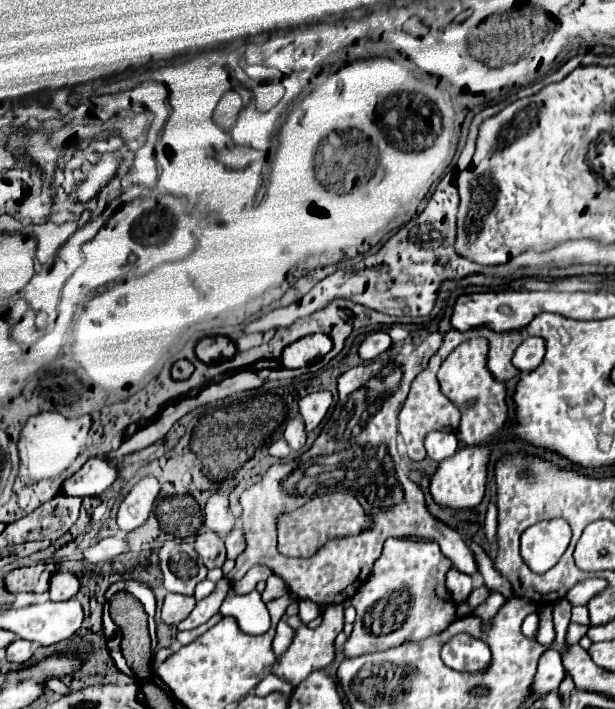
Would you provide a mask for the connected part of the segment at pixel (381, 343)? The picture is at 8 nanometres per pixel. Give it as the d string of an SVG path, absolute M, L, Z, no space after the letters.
M373 332L373 334L369 334L361 342L361 346L357 348L357 354L359 354L359 358L363 362L367 362L367 360L373 360L375 356L379 356L381 352L389 350L391 344L393 344L393 340L389 338L389 334L385 334L385 332Z

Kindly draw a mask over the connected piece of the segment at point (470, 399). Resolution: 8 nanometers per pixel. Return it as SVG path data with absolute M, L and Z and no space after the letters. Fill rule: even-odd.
M471 338L463 344L459 344L447 356L447 360L441 364L439 374L437 374L443 394L463 410L461 424L459 424L459 430L455 434L465 444L483 444L483 442L487 442L507 422L507 404L505 404L507 384L495 380L495 376L489 372L489 368L487 368L488 350L487 340Z

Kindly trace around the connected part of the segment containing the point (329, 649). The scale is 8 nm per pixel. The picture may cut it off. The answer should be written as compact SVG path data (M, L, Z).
M329 604L325 608L325 614L323 614L323 624L319 628L315 628L315 630L303 626L298 615L287 617L286 622L297 630L297 634L295 634L293 644L289 646L289 650L279 658L279 664L277 664L277 670L274 671L274 674L279 678L283 678L285 682L297 686L311 672L323 670L335 660L335 638L343 630L343 624L345 624L345 620L343 620L343 606L341 604Z

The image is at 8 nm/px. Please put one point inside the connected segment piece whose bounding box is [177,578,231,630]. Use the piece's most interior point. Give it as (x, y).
(204, 609)

